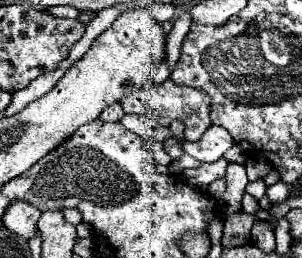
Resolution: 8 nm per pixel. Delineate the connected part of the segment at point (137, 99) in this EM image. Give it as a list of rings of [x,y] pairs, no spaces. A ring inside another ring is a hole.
[[[167,78],[163,84],[145,84],[137,92],[121,98],[121,106],[127,114],[143,114],[153,118],[155,122],[169,126],[173,120],[183,120],[185,138],[191,142],[196,142],[201,138],[201,134],[211,126],[209,120],[209,96],[189,88],[189,86],[179,86],[171,78]]]

